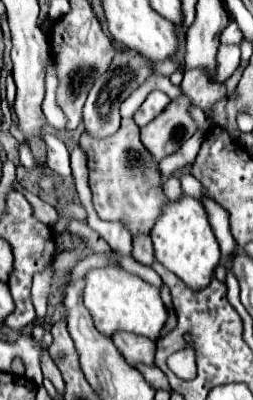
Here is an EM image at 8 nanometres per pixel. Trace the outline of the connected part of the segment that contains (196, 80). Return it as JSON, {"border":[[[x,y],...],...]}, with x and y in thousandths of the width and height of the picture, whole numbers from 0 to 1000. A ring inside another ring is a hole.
{"border":[[[731,178],[723,208],[715,208],[723,233],[794,273],[826,273],[842,258],[897,245],[897,223],[889,210],[842,210],[810,183],[794,178]]]}

